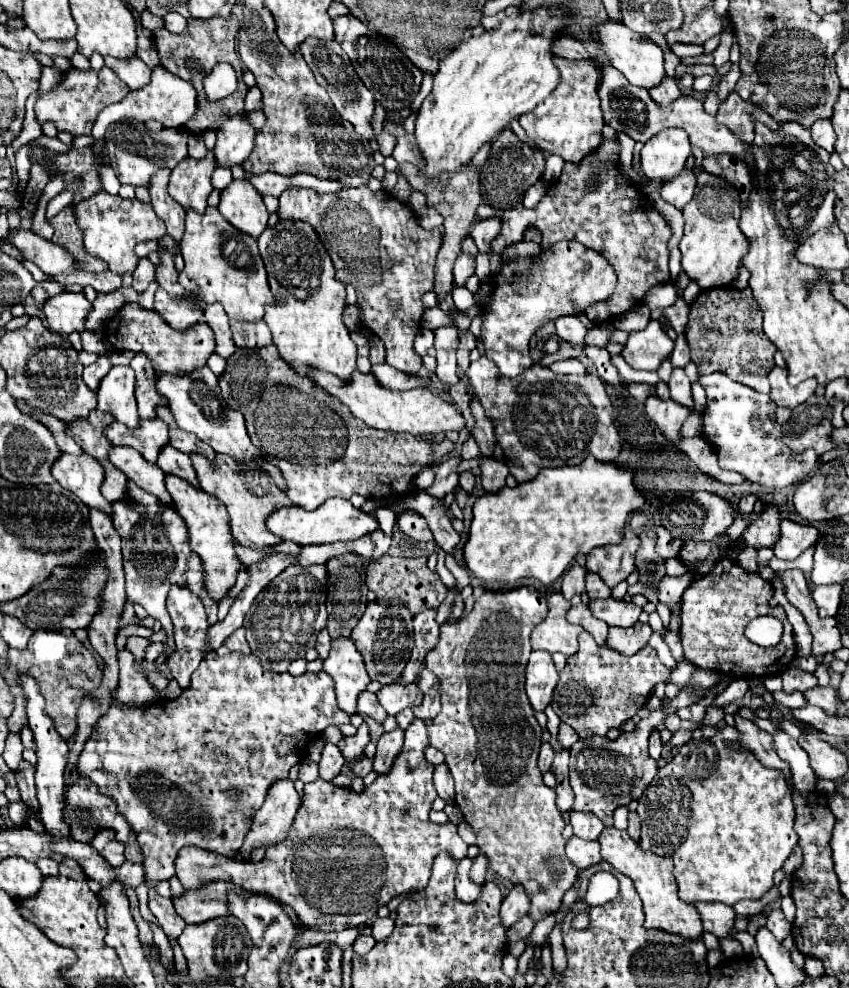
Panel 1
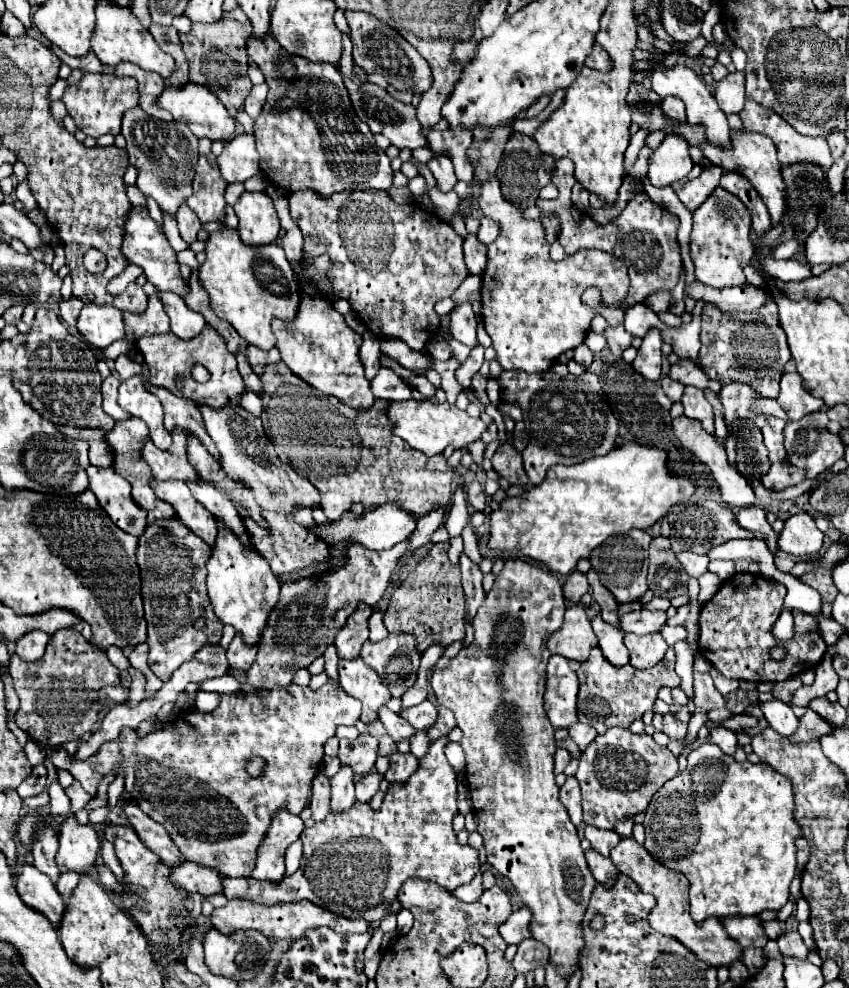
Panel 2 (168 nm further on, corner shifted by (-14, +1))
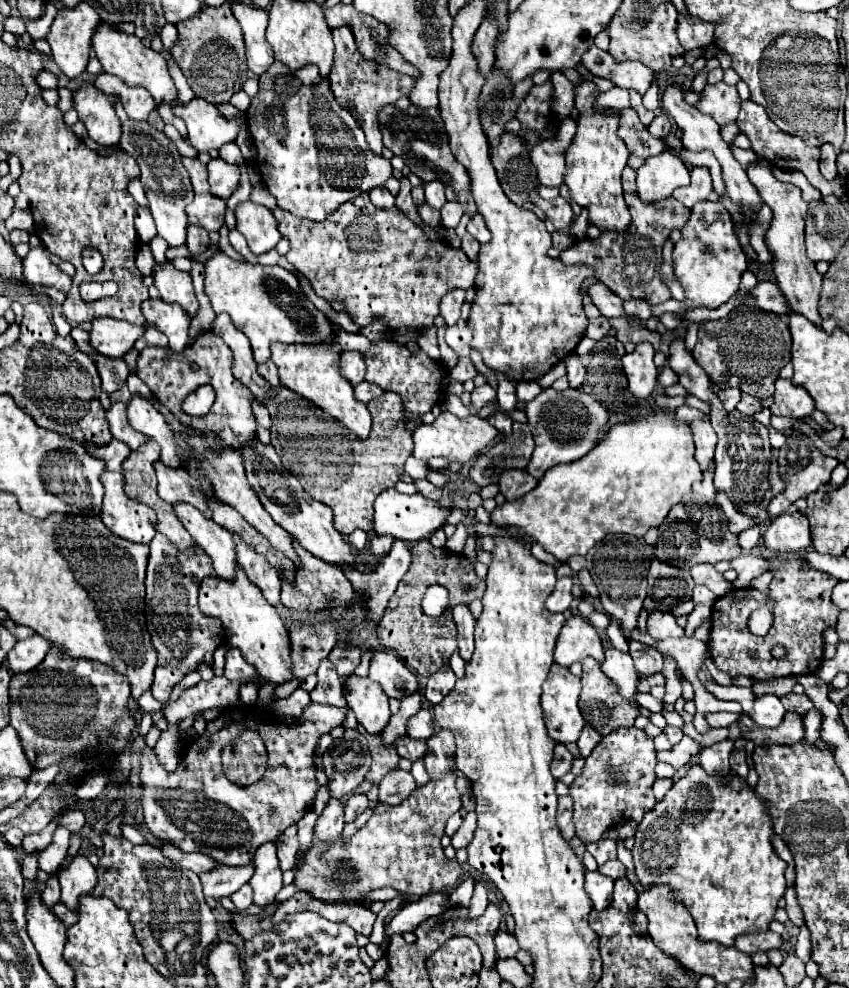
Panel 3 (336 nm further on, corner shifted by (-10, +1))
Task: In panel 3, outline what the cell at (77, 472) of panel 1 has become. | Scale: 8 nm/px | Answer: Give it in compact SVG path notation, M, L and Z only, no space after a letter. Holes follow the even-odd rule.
M104 472L104 506L102 506L102 522L106 528L130 542L150 544L156 536L156 514L148 510L148 506L132 500L124 492L124 476L120 472Z

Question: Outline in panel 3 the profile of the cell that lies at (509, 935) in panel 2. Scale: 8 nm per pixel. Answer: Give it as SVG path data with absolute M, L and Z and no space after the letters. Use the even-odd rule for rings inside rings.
M502 930L496 934L494 942L496 942L496 958L498 958L498 960L514 958L516 952L520 950L516 938L514 938L512 934L508 934L508 932L502 932Z

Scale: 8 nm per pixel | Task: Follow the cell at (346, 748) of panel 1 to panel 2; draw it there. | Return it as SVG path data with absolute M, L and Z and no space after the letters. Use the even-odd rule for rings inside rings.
M362 734L358 740L340 740L338 758L342 764L354 768L356 778L368 774L374 768L378 756L378 738L372 734Z

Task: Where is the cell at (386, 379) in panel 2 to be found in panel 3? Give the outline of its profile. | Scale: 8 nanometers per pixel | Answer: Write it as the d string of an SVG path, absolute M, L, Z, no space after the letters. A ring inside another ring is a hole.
M360 382L358 386L354 386L354 396L356 396L356 400L360 400L360 402L364 402L364 404L368 404L370 400L374 400L374 398L380 396L380 394L384 394L384 390L380 390L380 386L370 384L370 382Z

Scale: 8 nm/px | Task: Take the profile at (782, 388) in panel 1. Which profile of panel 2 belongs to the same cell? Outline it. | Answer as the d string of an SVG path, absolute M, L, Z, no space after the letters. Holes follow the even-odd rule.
M784 374L780 380L778 404L790 420L800 420L806 414L820 410L824 406L824 400L802 386L800 374Z

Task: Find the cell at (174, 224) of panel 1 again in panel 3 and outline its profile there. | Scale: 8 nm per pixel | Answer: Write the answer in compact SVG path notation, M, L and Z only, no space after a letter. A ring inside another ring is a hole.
M188 226L188 238L186 238L186 246L192 254L202 254L210 244L210 236L206 230L200 230L200 226Z

